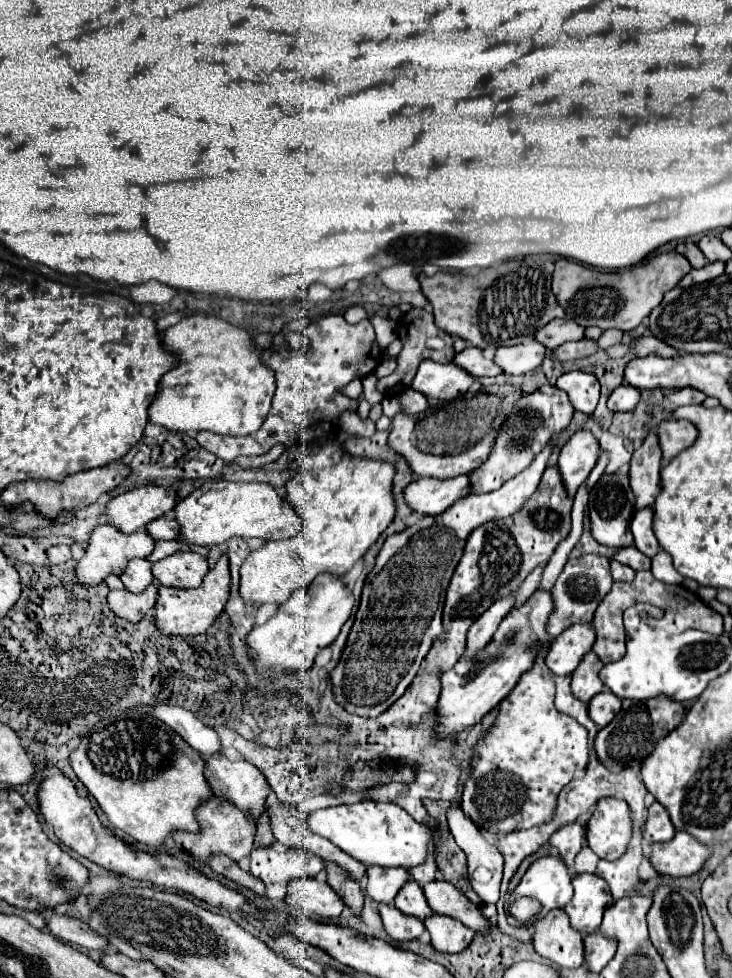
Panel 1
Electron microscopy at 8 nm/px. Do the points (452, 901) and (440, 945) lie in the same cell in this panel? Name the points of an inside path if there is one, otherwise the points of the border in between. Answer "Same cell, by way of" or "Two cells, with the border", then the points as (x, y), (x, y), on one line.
Two cells, with the border (433, 913), (449, 915), (454, 917), (454, 919), (459, 919), (466, 927), (471, 927), (475, 932)

